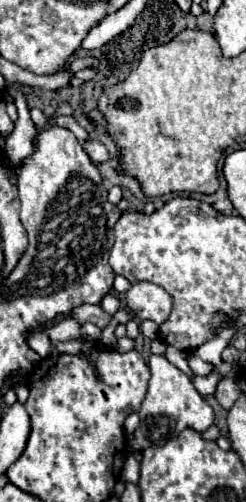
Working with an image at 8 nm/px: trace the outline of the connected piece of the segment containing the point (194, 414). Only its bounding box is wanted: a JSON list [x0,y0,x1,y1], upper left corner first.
[132,354,214,452]

